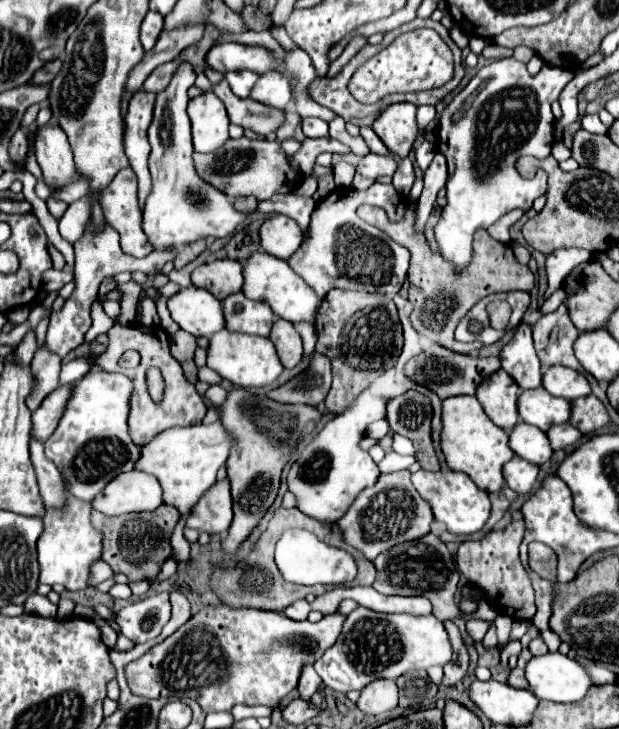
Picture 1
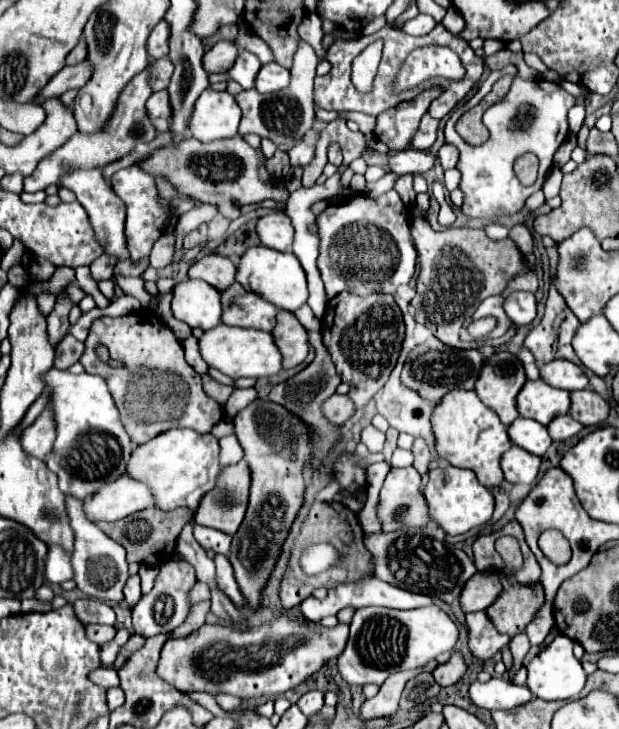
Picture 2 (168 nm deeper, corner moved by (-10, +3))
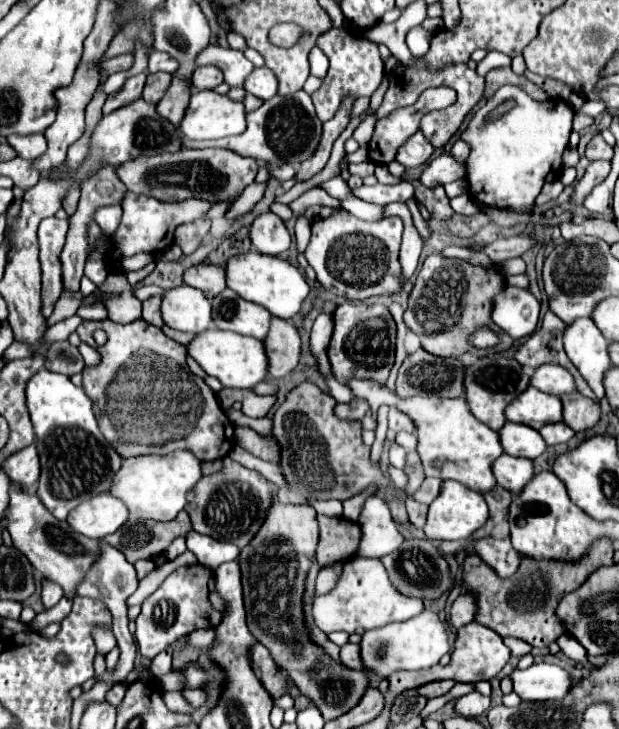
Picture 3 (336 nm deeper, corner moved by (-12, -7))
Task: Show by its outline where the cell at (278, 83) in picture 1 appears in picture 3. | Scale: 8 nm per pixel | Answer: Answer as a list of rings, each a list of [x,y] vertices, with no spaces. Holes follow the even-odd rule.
[[[260,67],[260,69],[254,69],[252,75],[246,79],[244,89],[248,93],[256,95],[258,99],[266,101],[278,93],[278,79],[268,67]]]

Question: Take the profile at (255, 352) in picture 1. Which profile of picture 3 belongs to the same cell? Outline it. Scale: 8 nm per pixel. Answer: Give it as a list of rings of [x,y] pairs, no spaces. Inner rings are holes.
[[[208,329],[196,335],[196,339],[188,345],[188,353],[208,375],[216,377],[224,387],[252,389],[254,385],[258,385],[268,377],[268,355],[264,351],[264,343],[254,337],[220,329]]]

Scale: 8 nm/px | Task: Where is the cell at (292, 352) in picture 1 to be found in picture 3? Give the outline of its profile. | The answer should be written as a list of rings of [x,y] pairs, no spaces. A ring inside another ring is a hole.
[[[272,317],[264,347],[268,353],[268,373],[274,379],[288,375],[300,361],[300,335],[290,319]]]

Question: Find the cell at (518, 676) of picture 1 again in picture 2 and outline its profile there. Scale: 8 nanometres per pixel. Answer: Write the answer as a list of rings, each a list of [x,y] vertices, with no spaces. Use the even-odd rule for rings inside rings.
[[[518,633],[518,635],[514,635],[514,637],[510,639],[508,647],[510,647],[510,652],[513,657],[513,666],[508,672],[511,679],[513,674],[523,666],[522,662],[526,657],[526,653],[528,653],[528,649],[530,649],[530,641],[528,641],[526,633]]]

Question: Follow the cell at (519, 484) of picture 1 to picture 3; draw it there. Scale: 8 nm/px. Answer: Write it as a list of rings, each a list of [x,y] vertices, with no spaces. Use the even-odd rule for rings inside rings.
[[[500,455],[494,465],[492,465],[494,477],[498,485],[502,485],[506,491],[520,495],[520,491],[530,483],[534,477],[534,463],[524,457],[510,457],[510,455]]]

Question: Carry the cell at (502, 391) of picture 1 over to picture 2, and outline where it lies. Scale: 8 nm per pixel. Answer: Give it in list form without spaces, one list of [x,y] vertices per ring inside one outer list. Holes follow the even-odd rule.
[[[496,351],[482,361],[480,375],[474,385],[474,393],[490,407],[504,425],[510,425],[516,417],[516,395],[526,383],[522,361],[508,351]]]

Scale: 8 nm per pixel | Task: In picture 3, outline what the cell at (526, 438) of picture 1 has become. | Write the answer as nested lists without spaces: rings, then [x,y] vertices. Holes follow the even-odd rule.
[[[508,421],[498,431],[498,435],[500,435],[500,443],[502,443],[504,451],[512,457],[536,459],[546,451],[546,443],[544,443],[542,435],[532,427],[524,427],[524,425]]]

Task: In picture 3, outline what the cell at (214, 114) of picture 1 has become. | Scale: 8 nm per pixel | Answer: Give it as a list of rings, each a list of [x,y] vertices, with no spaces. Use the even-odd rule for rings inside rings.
[[[208,89],[192,93],[180,131],[194,141],[240,135],[246,131],[244,105]]]

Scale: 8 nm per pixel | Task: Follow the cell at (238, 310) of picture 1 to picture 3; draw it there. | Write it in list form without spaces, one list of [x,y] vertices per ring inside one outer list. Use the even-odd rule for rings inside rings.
[[[224,289],[212,299],[212,319],[218,329],[250,335],[262,341],[268,335],[272,315],[264,307],[244,301],[234,291]]]

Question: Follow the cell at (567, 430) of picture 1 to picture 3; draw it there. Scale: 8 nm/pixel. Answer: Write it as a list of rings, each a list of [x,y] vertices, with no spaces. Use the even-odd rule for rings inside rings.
[[[556,423],[556,425],[546,425],[540,429],[540,435],[544,437],[544,441],[548,445],[560,445],[560,443],[566,443],[574,437],[574,431],[564,425],[564,423]]]

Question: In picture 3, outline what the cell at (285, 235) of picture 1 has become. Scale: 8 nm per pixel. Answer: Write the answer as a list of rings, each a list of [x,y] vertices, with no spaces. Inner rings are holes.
[[[264,213],[254,219],[250,229],[250,239],[252,239],[252,247],[258,253],[266,253],[274,257],[284,253],[292,241],[284,221],[274,213]]]

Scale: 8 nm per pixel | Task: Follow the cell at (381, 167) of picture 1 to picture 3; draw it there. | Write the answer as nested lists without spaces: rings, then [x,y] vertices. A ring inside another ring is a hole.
[[[440,155],[428,163],[428,167],[422,171],[418,181],[426,187],[436,187],[464,177],[466,177],[464,163],[458,163],[452,155]]]

